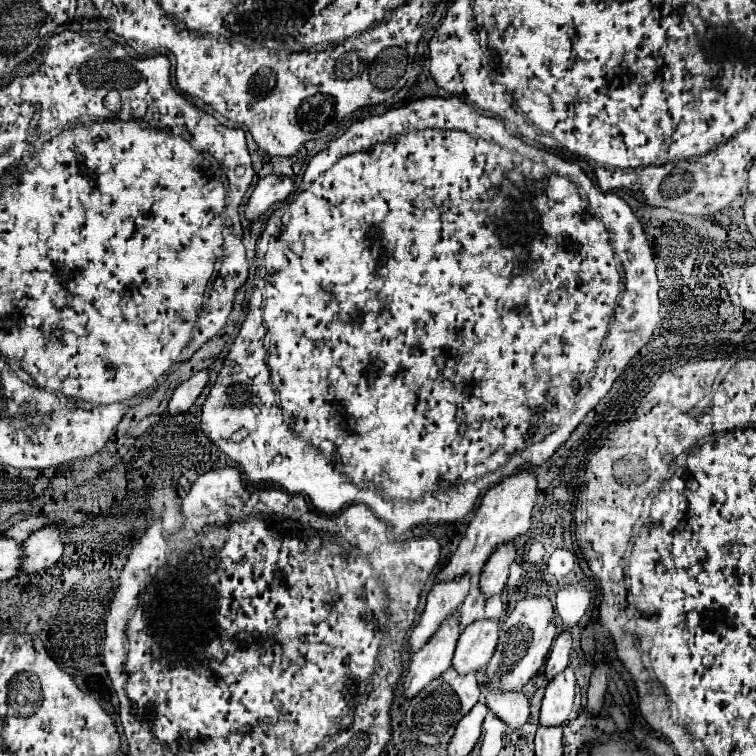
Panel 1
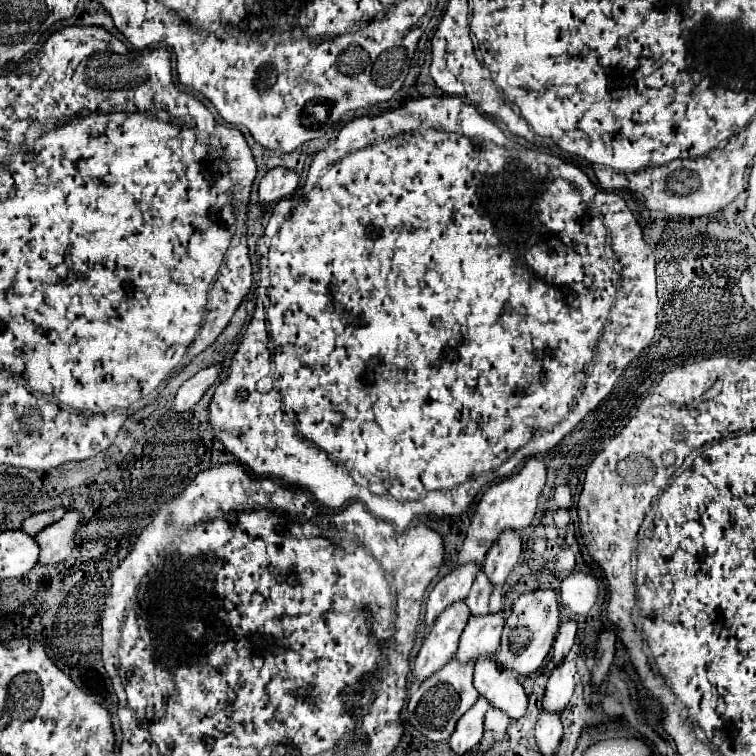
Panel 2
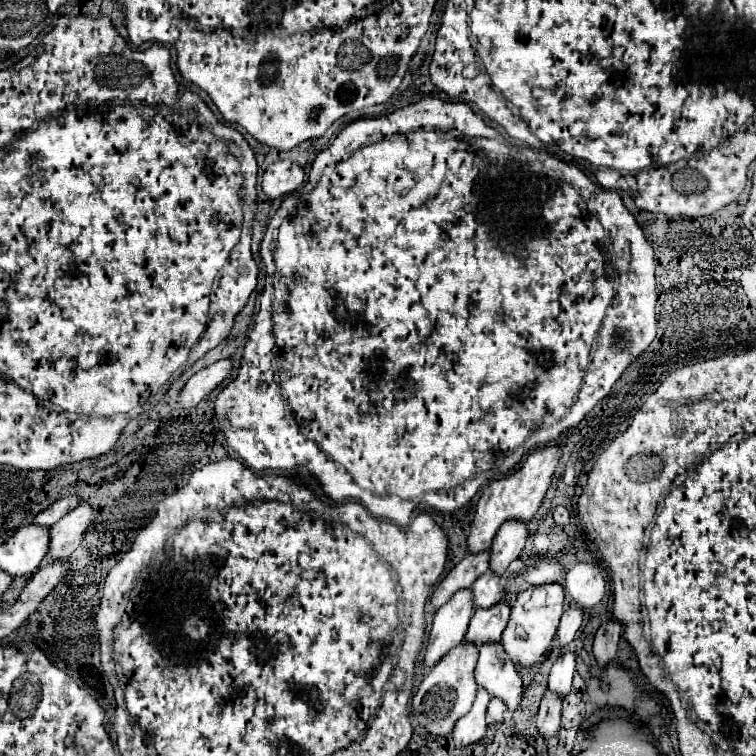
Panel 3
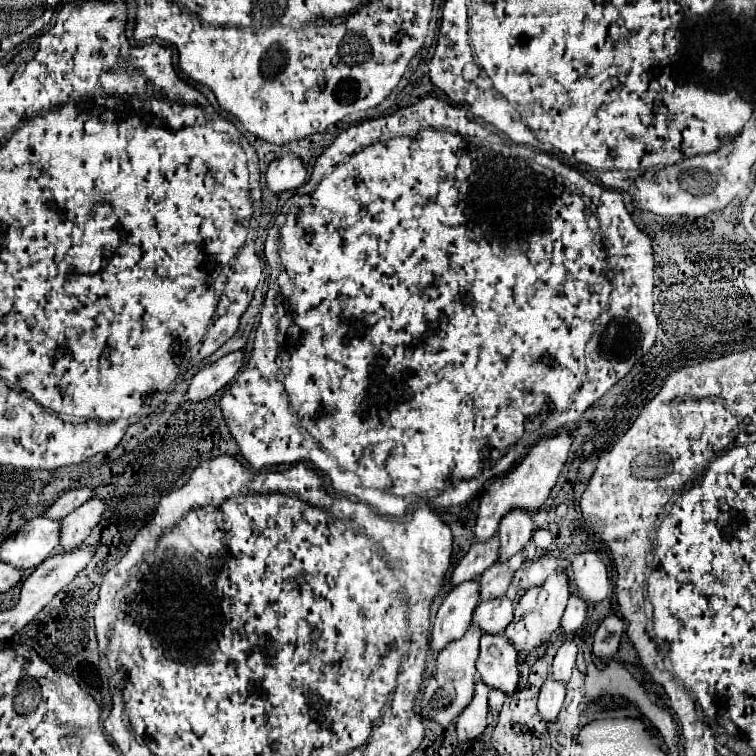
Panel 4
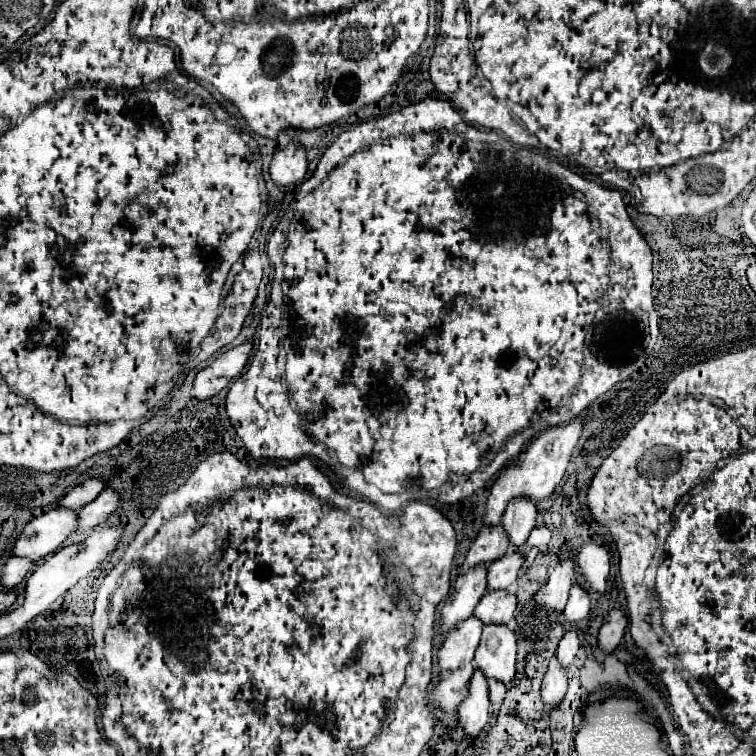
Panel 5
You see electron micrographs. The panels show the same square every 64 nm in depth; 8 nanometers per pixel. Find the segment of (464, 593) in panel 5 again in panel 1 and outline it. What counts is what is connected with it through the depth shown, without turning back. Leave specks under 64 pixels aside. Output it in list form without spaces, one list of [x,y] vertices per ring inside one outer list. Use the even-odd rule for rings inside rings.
[[[450,614],[434,636],[412,656],[410,668],[404,676],[404,696],[410,700],[414,694],[418,694],[426,684],[430,684],[432,678],[444,674],[452,666],[454,648],[458,642],[462,628],[460,628],[460,614]]]

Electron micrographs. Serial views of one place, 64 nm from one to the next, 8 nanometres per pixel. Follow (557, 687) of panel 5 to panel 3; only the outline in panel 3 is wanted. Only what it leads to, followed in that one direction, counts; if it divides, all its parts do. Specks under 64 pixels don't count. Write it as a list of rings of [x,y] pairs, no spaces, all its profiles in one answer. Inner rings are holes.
[[[546,688],[536,716],[536,726],[546,740],[552,738],[560,728],[560,710],[562,710],[562,696]]]

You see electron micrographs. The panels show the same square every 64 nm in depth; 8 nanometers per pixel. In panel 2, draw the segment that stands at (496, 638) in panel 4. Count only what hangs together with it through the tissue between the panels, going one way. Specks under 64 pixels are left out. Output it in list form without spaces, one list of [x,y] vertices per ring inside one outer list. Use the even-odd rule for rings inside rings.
[[[482,656],[476,660],[474,670],[476,690],[496,708],[510,718],[520,718],[526,712],[526,694],[522,682],[508,668],[500,668],[496,656]]]

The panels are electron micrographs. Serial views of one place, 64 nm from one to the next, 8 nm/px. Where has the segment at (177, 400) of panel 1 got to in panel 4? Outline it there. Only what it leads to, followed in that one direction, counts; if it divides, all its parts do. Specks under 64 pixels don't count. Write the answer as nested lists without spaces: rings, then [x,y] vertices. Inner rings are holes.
[[[236,350],[204,366],[190,382],[190,388],[186,394],[188,400],[202,402],[214,396],[218,390],[226,388],[232,382],[232,378],[238,374],[238,370],[242,368],[242,358],[244,358],[244,350]]]

